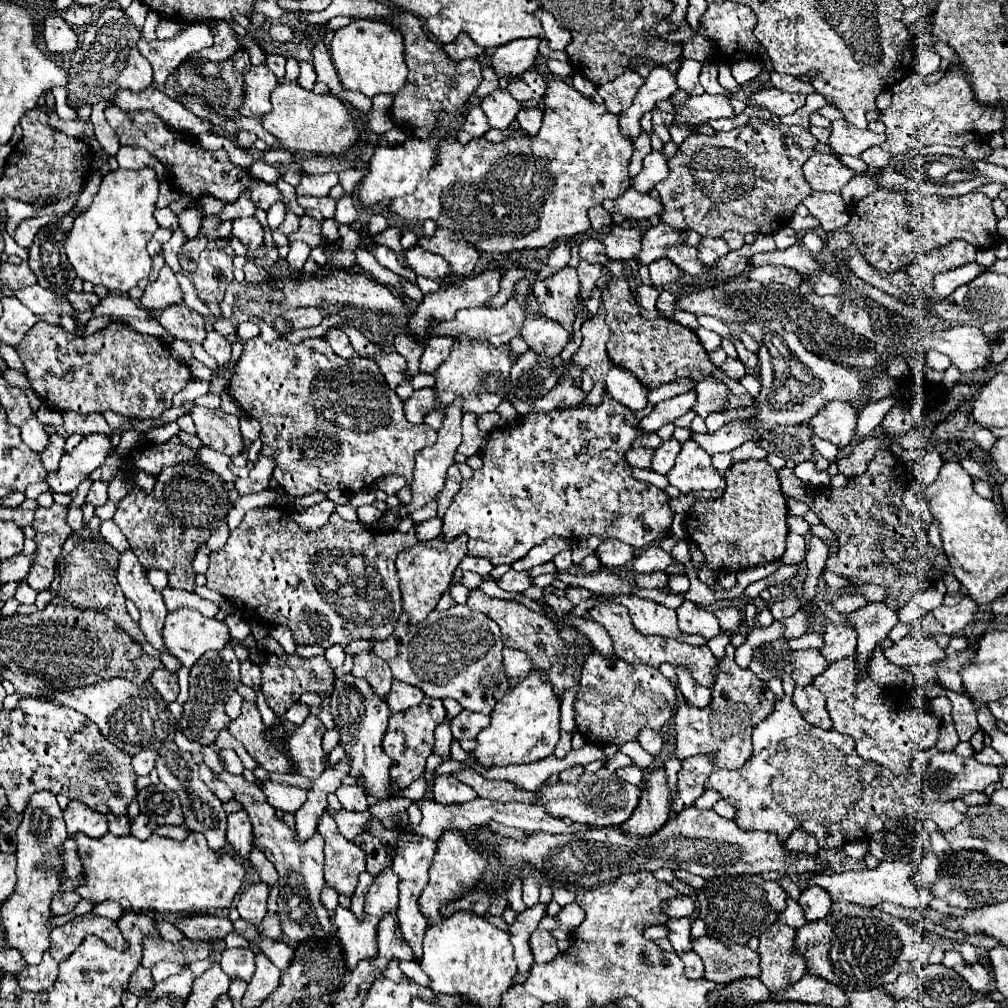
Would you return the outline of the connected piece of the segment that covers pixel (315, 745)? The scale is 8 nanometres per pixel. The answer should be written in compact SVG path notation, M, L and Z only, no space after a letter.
M309 715L301 727L295 729L293 737L289 737L287 743L287 755L291 755L291 761L295 761L295 773L309 777L315 781L323 773L323 749L321 739L325 733L325 725L319 717Z

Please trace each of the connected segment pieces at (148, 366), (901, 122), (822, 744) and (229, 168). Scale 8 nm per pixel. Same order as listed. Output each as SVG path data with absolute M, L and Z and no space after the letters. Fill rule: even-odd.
M41 321L27 331L23 341L17 345L17 353L25 363L29 383L39 395L39 399L45 405L55 407L59 411L71 409L77 413L93 413L93 411L103 413L105 409L111 409L125 417L159 419L163 411L171 407L173 395L179 393L191 381L189 367L175 361L167 345L159 343L151 335L135 331L127 323L111 323L109 327L89 337L81 337L77 333L67 333L59 325L49 325Z
M959 65L949 67L939 83L925 85L917 91L893 95L891 107L881 113L887 141L865 150L861 154L861 159L867 164L866 171L871 171L871 169L883 169L889 165L893 157L899 157L911 149L929 147L935 143L965 147L969 141L987 141L989 133L1003 129L1003 117L1005 117L1003 109L987 107L975 99L971 85L965 77L965 71L959 69Z
M783 675L781 679L785 695L775 701L773 713L753 729L753 755L749 757L749 761L741 769L717 769L709 777L709 787L715 789L723 797L723 801L727 801L735 809L733 821L739 829L775 833L779 841L785 841L795 829L803 829L817 839L821 849L839 849L849 841L867 841L875 831L883 829L883 823L887 819L917 815L921 821L935 821L941 831L947 831L963 821L963 813L957 813L951 803L925 803L907 777L897 777L889 769L861 759L851 737L841 735L835 729L823 731L807 723L793 703L793 677Z
M107 107L105 109L105 119L109 125L115 129L119 135L121 145L131 145L131 147L143 147L149 151L153 157L157 157L165 167L169 167L171 175L175 177L173 183L177 189L189 193L191 197L199 199L201 195L209 193L217 199L221 199L225 205L237 201L237 197L243 193L243 189L251 189L251 199L257 209L269 209L273 203L281 201L281 193L275 185L257 181L253 177L247 177L241 167L233 167L223 151L205 151L195 145L193 137L187 137L185 133L175 133L171 127L163 125L159 117L153 117L153 113L123 113L121 109Z

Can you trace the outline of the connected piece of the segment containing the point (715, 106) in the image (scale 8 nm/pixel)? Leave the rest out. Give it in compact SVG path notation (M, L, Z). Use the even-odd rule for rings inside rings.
M697 95L688 99L686 105L674 105L675 123L693 123L703 125L713 117L733 117L735 111L727 95Z

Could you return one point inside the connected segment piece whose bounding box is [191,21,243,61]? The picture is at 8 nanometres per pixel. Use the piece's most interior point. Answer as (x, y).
(226, 44)

